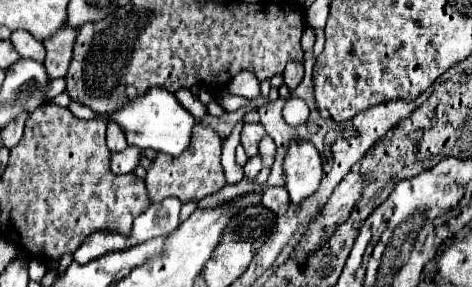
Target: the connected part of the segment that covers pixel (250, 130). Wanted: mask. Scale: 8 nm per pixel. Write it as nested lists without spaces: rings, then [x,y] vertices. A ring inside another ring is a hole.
[[[244,124],[240,142],[242,142],[248,158],[252,158],[252,156],[258,154],[258,142],[262,140],[264,134],[266,134],[266,130],[262,130],[262,124]]]

